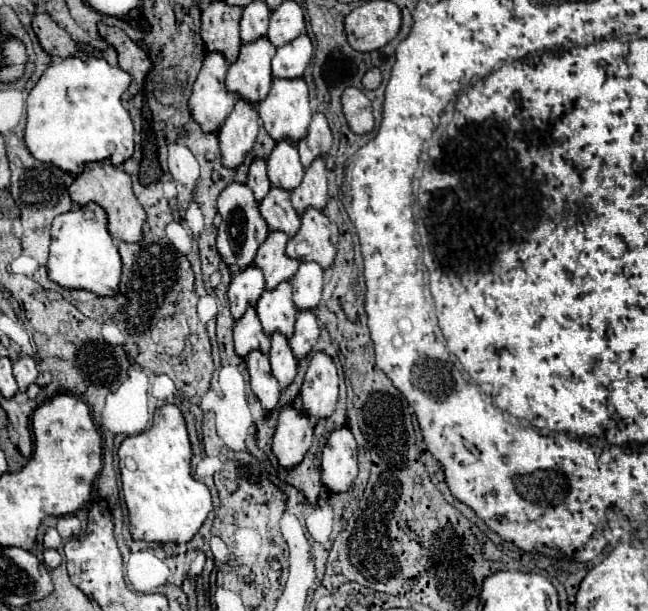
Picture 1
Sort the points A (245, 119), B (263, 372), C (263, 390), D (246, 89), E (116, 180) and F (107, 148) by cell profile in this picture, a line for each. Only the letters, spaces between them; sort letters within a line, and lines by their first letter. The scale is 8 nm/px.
A
B C
D
E
F

